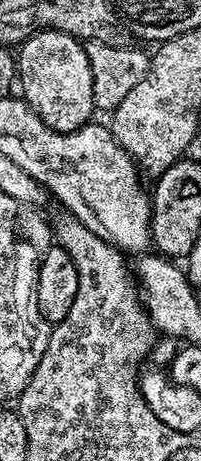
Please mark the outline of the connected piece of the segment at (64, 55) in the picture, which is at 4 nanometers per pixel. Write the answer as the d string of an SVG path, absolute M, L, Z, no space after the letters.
M37 29L18 46L18 89L28 106L59 133L81 129L93 120L93 75L84 45L57 29Z

